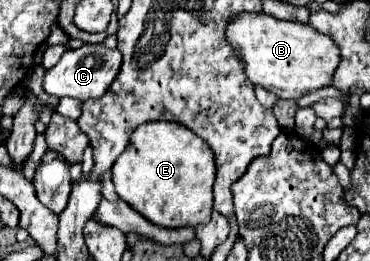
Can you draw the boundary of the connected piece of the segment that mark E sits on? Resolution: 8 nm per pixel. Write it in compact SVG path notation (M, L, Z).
M168 120L140 124L132 132L126 150L112 166L112 180L118 196L148 222L162 228L208 224L214 178L216 164L210 146L186 126Z

